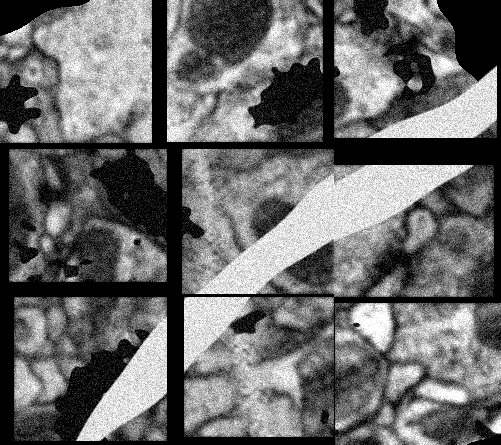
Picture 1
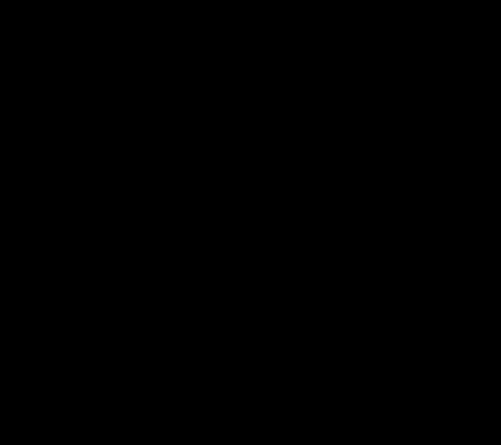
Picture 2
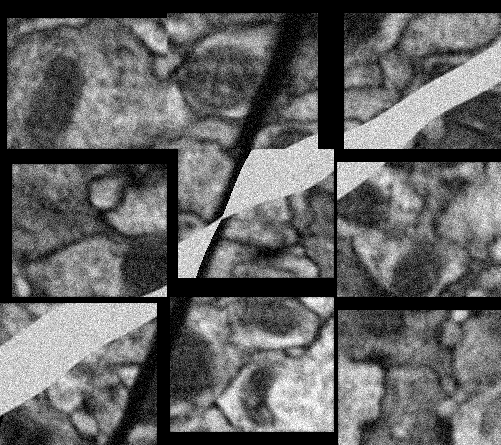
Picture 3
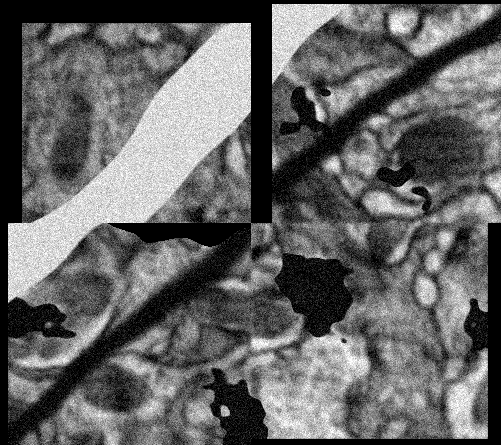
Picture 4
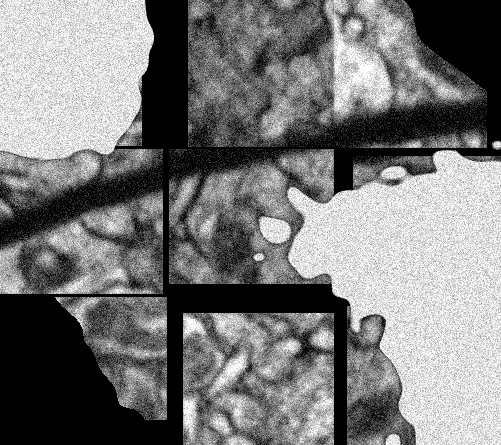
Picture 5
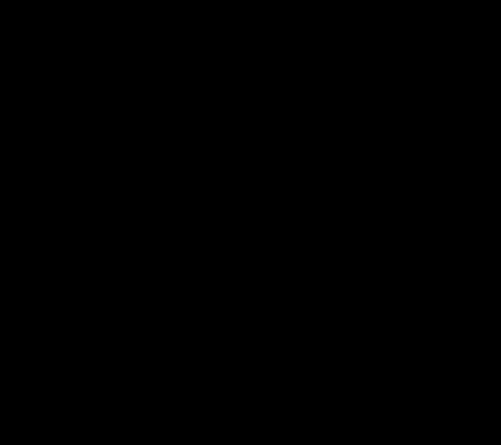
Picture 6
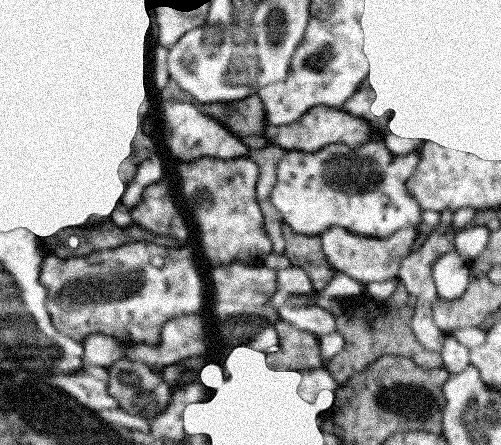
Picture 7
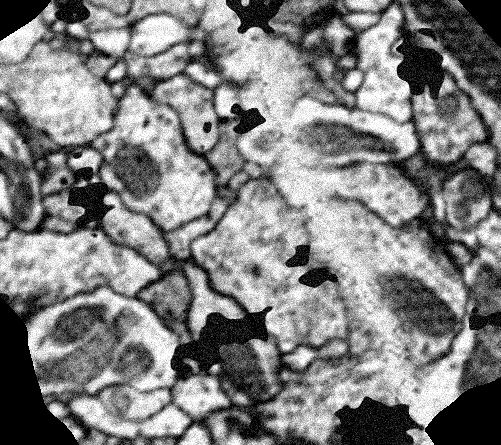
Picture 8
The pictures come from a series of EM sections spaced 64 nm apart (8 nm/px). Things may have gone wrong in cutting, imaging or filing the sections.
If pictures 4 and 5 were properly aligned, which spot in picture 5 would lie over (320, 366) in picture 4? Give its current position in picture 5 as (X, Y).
(308, 90)

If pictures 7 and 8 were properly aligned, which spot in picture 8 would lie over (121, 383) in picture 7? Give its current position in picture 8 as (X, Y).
(470, 221)

